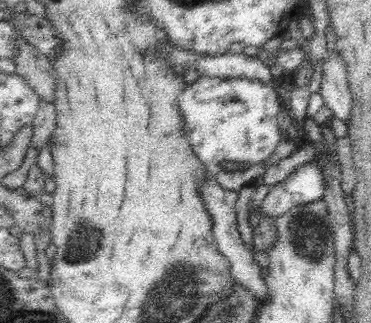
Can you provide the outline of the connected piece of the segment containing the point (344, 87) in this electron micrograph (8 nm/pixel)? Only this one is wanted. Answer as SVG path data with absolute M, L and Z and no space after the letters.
M330 47L329 57L325 59L323 68L323 79L319 92L323 96L323 105L332 111L334 117L347 124L351 119L354 100L348 89L345 64L332 47Z

